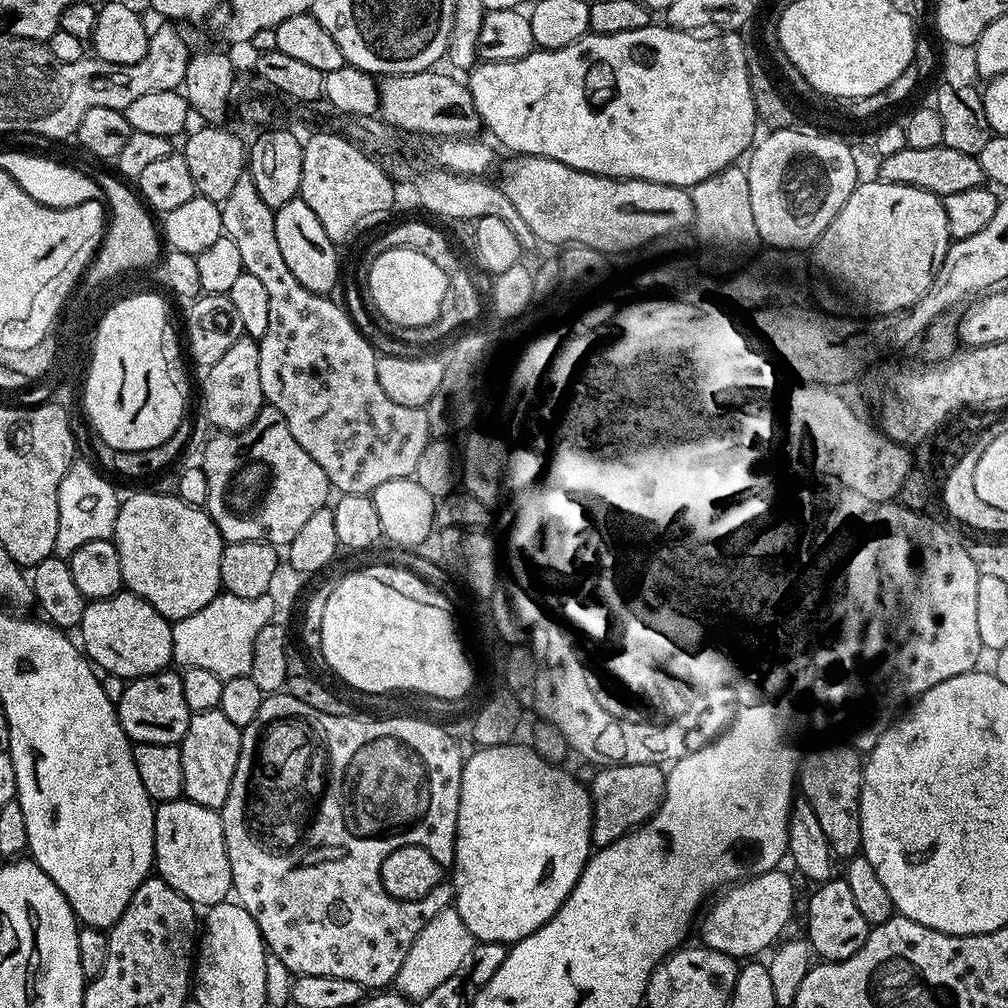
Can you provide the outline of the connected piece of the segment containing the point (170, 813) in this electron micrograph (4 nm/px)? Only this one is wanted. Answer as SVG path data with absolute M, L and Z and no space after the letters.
M187 798L160 804L156 808L154 868L159 879L178 890L178 894L185 896L191 904L211 906L225 903L232 892L232 875L219 811L198 806Z

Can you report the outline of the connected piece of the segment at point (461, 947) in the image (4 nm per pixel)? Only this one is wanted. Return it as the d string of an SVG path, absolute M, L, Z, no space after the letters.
M455 907L443 908L414 938L414 946L410 946L410 951L406 954L406 959L402 961L402 970L398 970L394 981L395 991L405 996L407 1000L419 1002L426 998L426 994L431 994L446 978L454 978L454 970L466 962L466 958L472 953L472 947L478 942L466 930L466 924L456 912Z

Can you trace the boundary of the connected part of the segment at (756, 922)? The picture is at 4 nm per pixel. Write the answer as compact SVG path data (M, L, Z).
M780 871L751 876L739 884L725 887L711 901L712 909L703 913L704 921L703 916L699 921L698 932L700 928L703 947L713 948L733 958L756 958L759 952L767 953L785 935L784 927L791 922L792 907L796 904L796 888L791 878Z

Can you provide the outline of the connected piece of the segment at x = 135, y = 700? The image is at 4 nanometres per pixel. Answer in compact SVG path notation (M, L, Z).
M172 671L139 676L136 680L125 683L122 698L115 705L116 716L129 740L137 744L179 744L183 740L188 729L190 713L186 706L186 698L182 695L180 672Z

